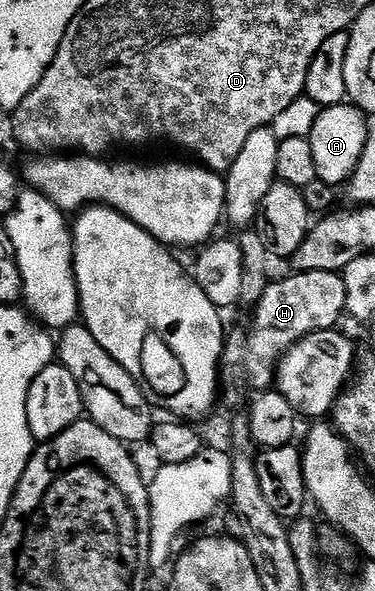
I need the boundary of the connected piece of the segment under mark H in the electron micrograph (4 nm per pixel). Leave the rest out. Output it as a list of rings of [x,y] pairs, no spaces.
[[[303,270],[300,272],[290,273],[290,278],[281,278],[278,280],[270,281],[269,287],[266,288],[266,291],[263,292],[262,298],[256,304],[255,309],[252,311],[253,314],[253,323],[249,326],[249,335],[246,336],[241,330],[233,330],[230,329],[228,331],[227,337],[225,339],[225,351],[223,352],[223,356],[221,357],[221,373],[219,375],[220,385],[223,387],[223,402],[225,398],[225,402],[229,406],[235,406],[234,408],[240,407],[241,405],[241,394],[245,394],[249,390],[249,386],[253,389],[253,392],[264,392],[270,387],[274,385],[275,375],[277,372],[277,364],[281,361],[282,354],[285,353],[286,350],[290,350],[300,338],[305,338],[308,334],[314,334],[315,332],[319,332],[320,330],[332,330],[334,327],[338,325],[337,321],[340,320],[341,314],[346,313],[345,305],[347,304],[347,284],[345,283],[344,277],[336,270]]]

